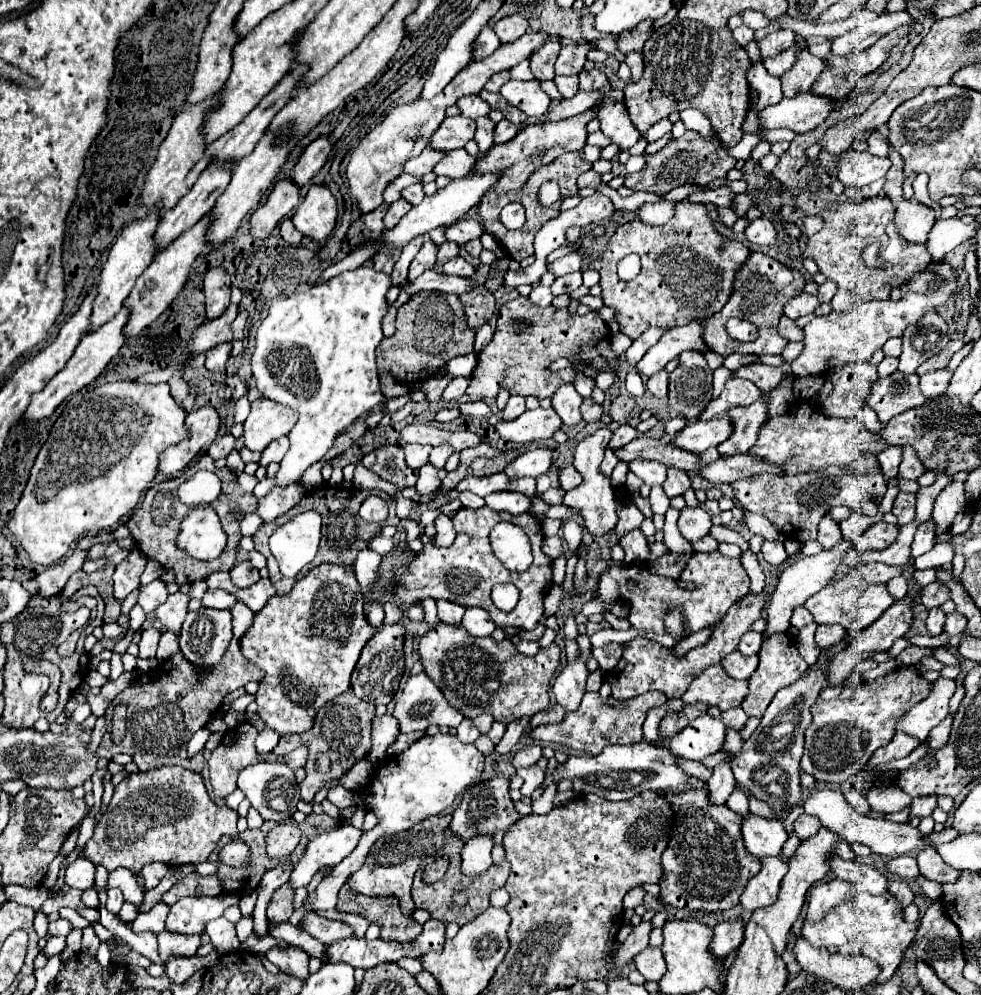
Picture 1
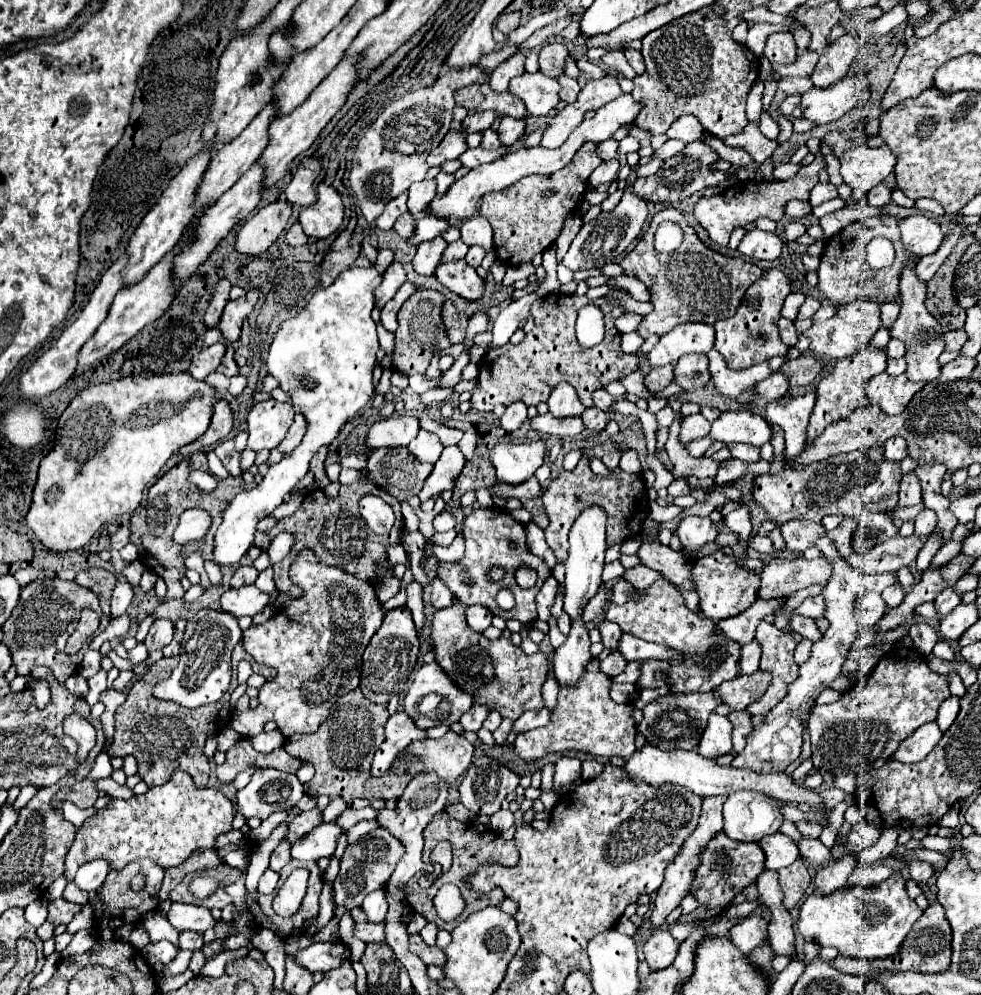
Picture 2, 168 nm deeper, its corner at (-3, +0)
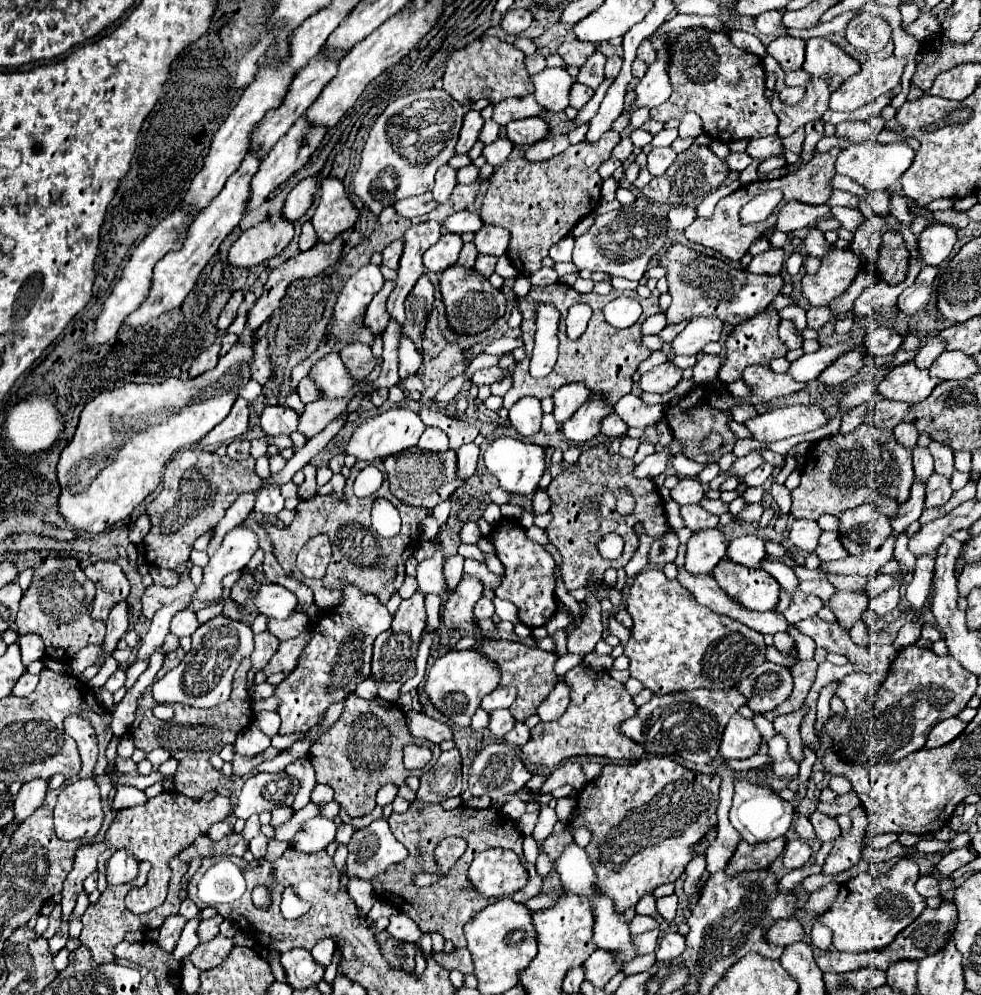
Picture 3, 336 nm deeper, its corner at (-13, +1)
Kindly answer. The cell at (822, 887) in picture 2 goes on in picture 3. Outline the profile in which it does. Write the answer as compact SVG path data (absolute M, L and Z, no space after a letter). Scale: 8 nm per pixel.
M861 805L855 807L849 815L851 815L851 829L835 839L835 845L829 851L829 857L823 865L823 873L827 875L837 875L841 871L847 871L853 865L857 865L861 859L863 839L867 831L867 817Z

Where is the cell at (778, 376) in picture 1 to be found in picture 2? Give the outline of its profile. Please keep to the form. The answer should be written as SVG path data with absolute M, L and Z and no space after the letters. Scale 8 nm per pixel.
M799 356L797 360L791 360L791 362L785 362L781 368L779 368L781 374L785 374L789 378L789 386L795 388L795 386L805 386L805 384L811 384L821 372L823 372L823 364L813 358L813 356Z

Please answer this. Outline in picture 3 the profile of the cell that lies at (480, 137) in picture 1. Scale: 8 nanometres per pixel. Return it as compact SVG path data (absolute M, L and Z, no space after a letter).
M497 139L497 141L493 141L491 145L485 145L485 149L483 149L483 157L487 159L487 163L489 165L495 165L495 167L499 167L501 163L505 163L507 161L507 157L509 157L509 153L511 153L511 141L509 139Z

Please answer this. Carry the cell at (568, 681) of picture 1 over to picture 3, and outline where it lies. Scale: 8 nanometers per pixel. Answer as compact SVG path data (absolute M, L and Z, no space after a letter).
M595 597L587 599L589 611L581 617L581 623L575 631L567 635L567 651L577 655L587 655L595 649L595 643L601 639L603 623L601 623L601 605Z

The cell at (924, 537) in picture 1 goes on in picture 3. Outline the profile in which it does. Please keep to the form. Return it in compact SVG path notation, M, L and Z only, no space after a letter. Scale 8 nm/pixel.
M933 473L927 481L927 499L925 507L941 507L951 499L951 477L949 475L939 475Z

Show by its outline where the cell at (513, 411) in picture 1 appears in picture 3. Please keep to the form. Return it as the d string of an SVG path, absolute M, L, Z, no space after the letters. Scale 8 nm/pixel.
M523 397L509 409L509 421L523 437L531 437L541 429L541 405L537 397Z

